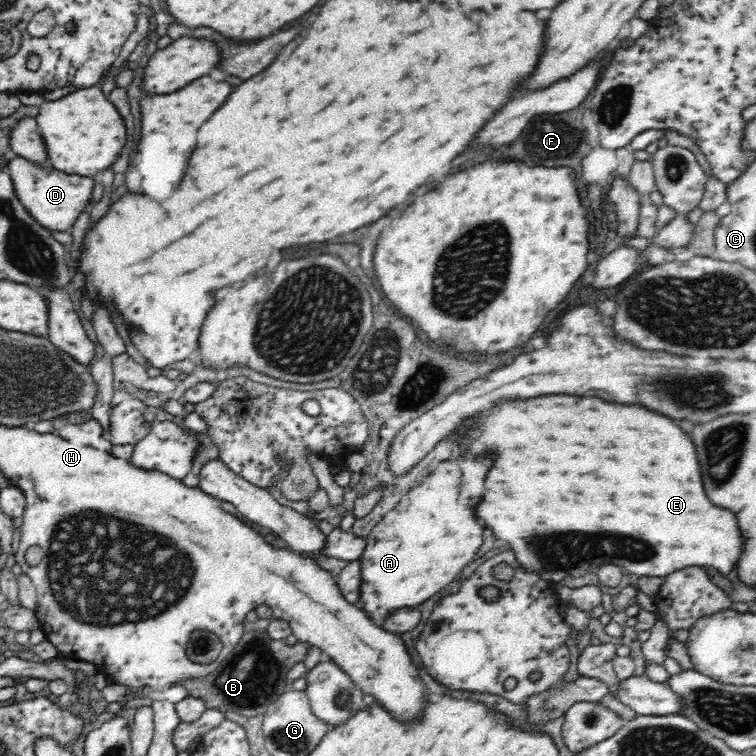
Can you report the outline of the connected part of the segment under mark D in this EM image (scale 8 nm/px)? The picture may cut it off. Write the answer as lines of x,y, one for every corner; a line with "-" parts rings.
17,155
10,158
5,169
9,172
15,197
20,204
38,224
50,231
64,232
70,228
86,204
86,200
90,198
92,187
94,190
92,177
66,174
48,164
43,167
24,156

